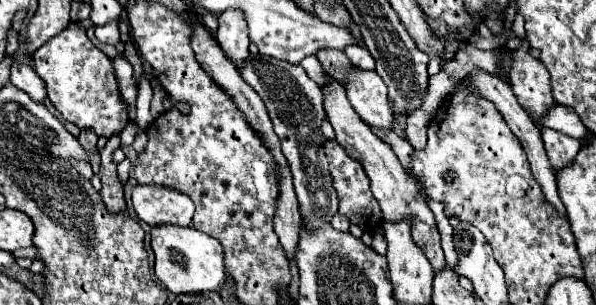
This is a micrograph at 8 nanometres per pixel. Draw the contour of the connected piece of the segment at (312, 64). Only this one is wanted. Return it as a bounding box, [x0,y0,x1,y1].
[300,55,326,85]

